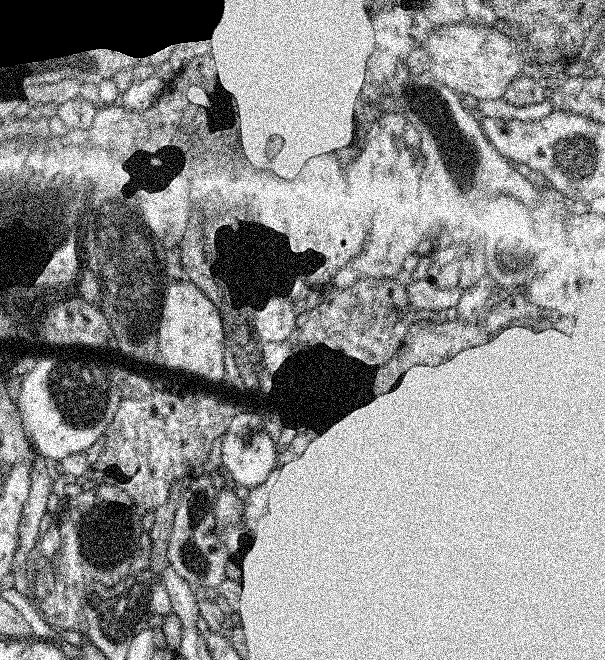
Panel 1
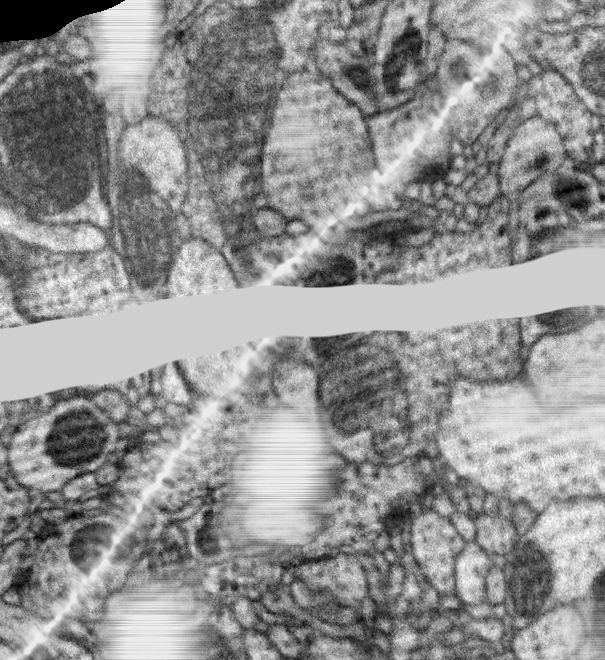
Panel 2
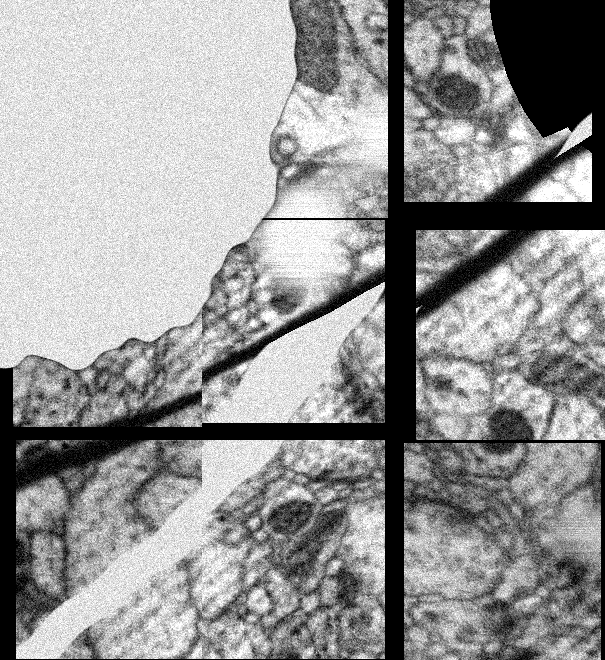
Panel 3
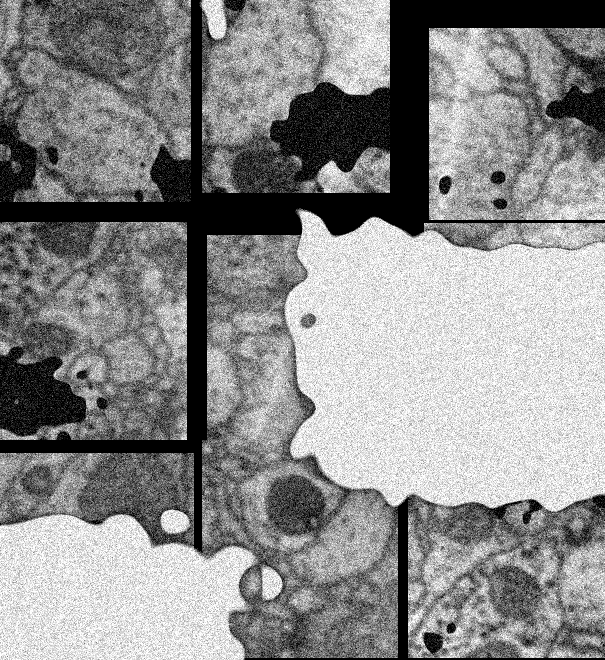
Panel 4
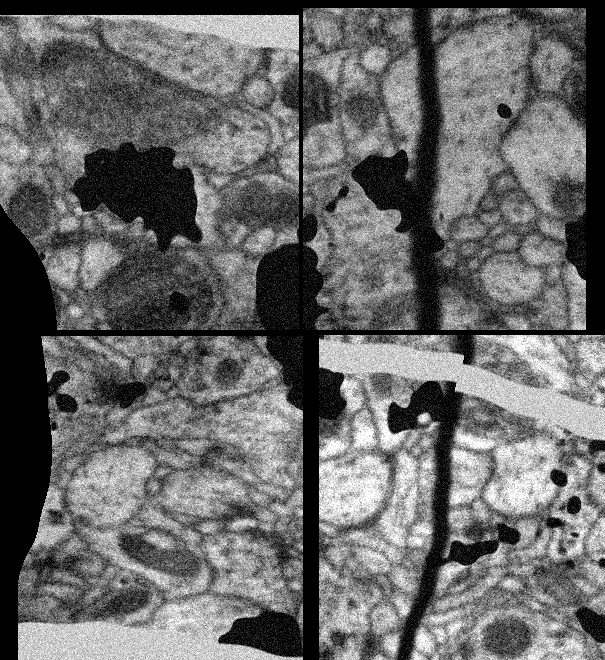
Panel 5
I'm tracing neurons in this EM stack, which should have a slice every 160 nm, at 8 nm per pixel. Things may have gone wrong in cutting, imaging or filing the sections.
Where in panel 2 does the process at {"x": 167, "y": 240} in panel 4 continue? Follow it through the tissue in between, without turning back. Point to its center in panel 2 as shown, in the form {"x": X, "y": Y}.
{"x": 356, "y": 502}

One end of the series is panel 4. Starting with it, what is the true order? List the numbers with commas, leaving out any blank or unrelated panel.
4, 3, 5, 2, 1

